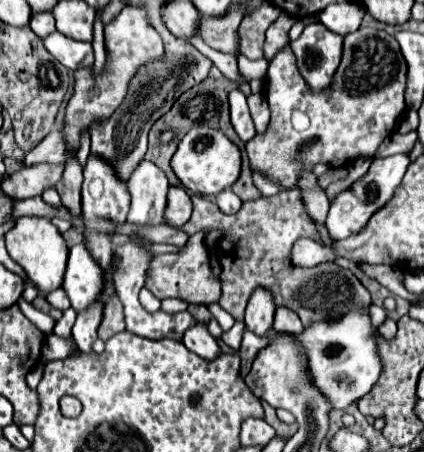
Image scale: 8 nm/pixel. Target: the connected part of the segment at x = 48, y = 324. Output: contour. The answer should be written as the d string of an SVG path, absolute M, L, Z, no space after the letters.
M20 297L18 299L18 305L20 305L20 309L22 309L22 313L44 333L44 335L48 335L48 333L52 333L52 329L54 329L54 325L56 325L56 321L48 315L48 313L42 313L42 311L38 311L38 309L34 309L30 303L26 303L24 301L24 297Z

